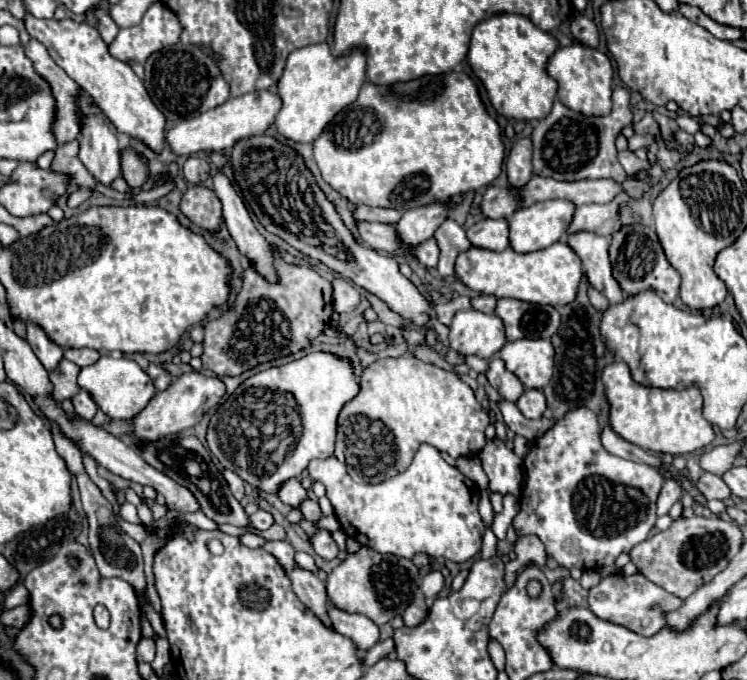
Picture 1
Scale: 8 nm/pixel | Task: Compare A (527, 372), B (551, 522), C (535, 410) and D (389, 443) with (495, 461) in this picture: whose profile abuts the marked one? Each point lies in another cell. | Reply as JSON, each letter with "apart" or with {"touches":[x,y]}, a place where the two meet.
{"A":"apart","B":{"touches":[524,479]},"C":"apart","D":{"touches":[482,447]}}

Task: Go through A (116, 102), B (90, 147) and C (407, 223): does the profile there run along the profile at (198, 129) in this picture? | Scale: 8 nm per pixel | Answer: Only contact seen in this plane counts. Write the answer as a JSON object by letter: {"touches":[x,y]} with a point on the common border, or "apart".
{"A":{"touches":[166,138]},"B":"apart","C":"apart"}

